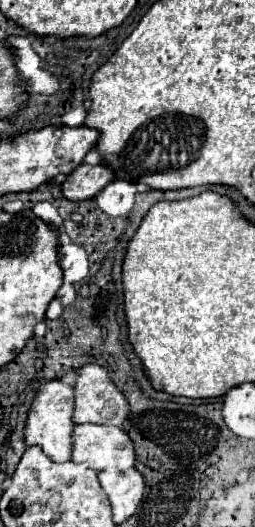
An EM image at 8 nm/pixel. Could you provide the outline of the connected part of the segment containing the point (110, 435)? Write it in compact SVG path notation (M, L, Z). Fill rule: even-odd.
M77 425L73 439L75 439L75 453L71 459L77 463L87 463L91 469L97 471L98 479L101 471L123 473L129 469L136 469L135 443L121 427L115 427L115 425Z

